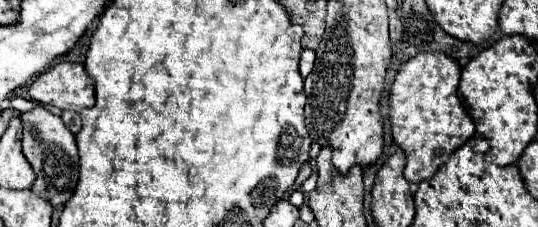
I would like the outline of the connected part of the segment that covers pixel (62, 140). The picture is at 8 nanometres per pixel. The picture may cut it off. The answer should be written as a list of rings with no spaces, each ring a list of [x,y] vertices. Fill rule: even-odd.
[[[34,108],[30,112],[24,112],[22,126],[24,126],[24,136],[22,136],[24,156],[28,158],[30,166],[36,172],[36,182],[32,186],[32,192],[48,200],[52,208],[60,208],[68,202],[78,184],[78,148],[74,134],[64,126],[58,114],[52,114],[46,108]]]

